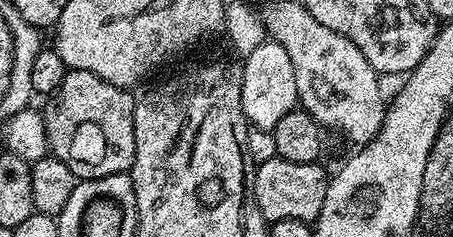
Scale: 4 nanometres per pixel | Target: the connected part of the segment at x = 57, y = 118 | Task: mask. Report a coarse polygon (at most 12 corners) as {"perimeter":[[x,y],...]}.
{"perimeter":[[68,70],[43,109],[82,181],[129,173],[135,97]]}

